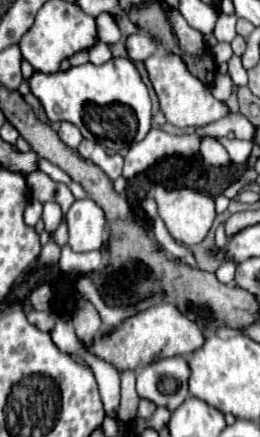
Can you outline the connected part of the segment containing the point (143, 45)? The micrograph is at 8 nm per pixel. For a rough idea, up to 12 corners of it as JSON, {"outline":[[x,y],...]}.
{"outline":[[130,34],[126,50],[130,60],[146,60],[158,50],[150,34]]}

